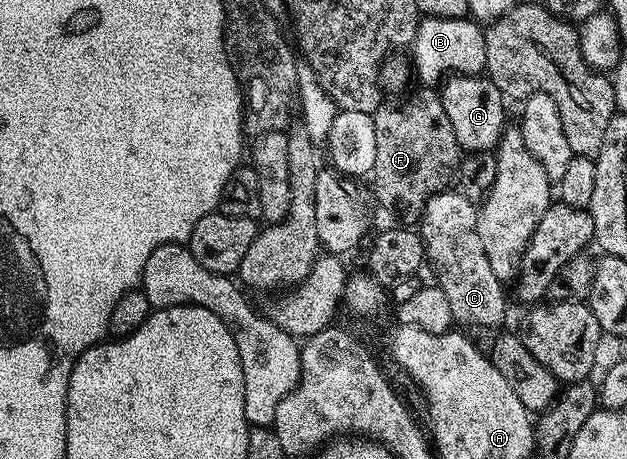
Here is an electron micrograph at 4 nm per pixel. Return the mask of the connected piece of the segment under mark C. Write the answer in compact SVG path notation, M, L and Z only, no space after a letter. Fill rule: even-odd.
M446 190L435 194L426 203L421 211L419 221L419 235L425 243L425 259L428 267L433 267L437 275L436 287L442 288L447 294L447 303L451 305L451 314L458 325L478 324L481 328L493 328L505 320L505 292L503 282L495 278L490 264L487 262L487 253L483 251L483 242L479 242L477 229L478 205L468 200L461 191Z

